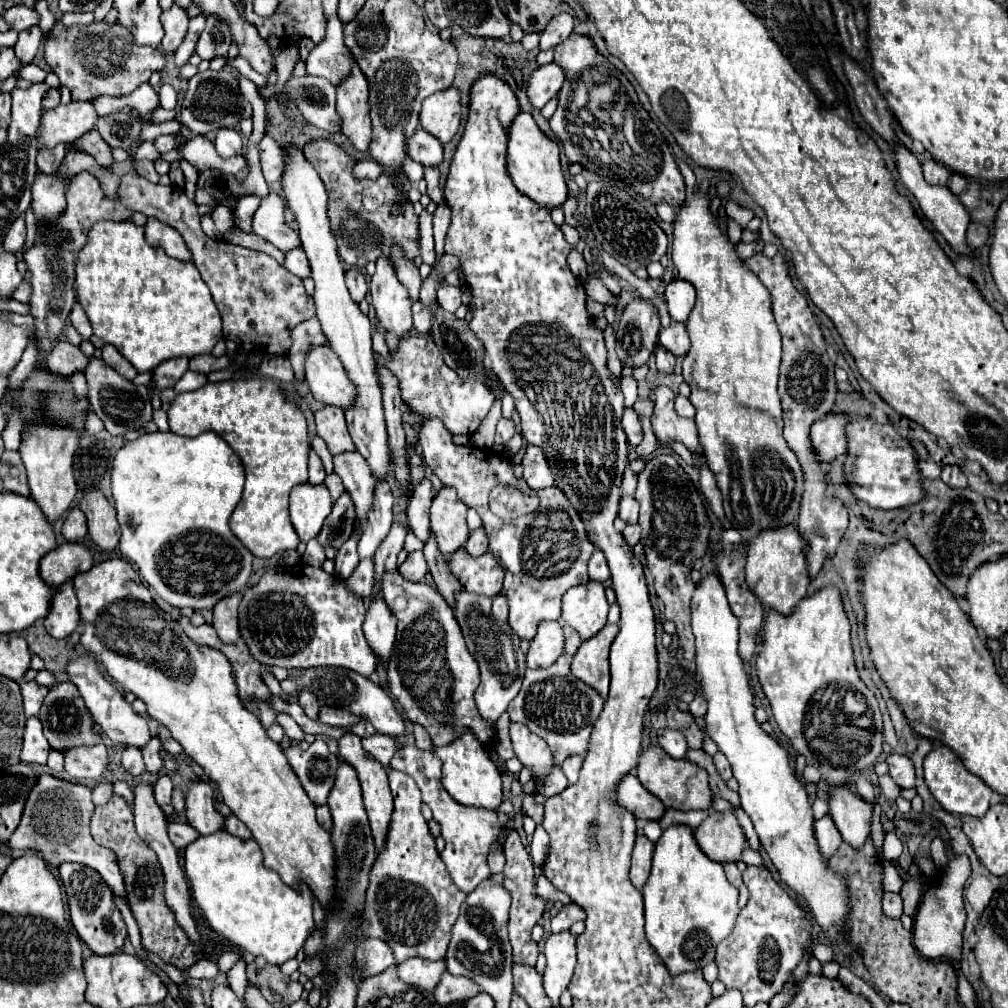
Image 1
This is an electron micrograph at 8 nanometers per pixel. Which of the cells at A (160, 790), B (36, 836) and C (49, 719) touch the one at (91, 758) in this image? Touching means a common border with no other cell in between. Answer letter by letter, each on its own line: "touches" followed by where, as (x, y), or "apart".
A: apart
B: touches (80, 782)
C: touches (82, 744)

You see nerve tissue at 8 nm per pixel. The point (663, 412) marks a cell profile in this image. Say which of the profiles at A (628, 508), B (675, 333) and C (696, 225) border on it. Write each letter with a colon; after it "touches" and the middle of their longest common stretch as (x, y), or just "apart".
A: apart
B: apart
C: touches (698, 437)

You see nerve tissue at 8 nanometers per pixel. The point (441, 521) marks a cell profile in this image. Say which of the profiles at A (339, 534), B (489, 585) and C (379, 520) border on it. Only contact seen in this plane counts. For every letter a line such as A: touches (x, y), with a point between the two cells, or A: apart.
A: apart
B: touches (455, 550)
C: apart

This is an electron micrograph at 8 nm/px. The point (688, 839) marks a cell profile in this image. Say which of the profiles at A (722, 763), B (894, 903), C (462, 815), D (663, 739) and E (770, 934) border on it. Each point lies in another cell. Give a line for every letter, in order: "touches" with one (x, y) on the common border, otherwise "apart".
A: apart
B: apart
C: apart
D: apart
E: touches (727, 935)

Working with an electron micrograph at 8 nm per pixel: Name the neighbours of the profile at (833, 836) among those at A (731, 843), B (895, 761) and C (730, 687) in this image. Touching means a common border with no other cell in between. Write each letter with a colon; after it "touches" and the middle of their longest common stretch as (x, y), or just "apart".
A: apart
B: apart
C: touches (817, 843)

